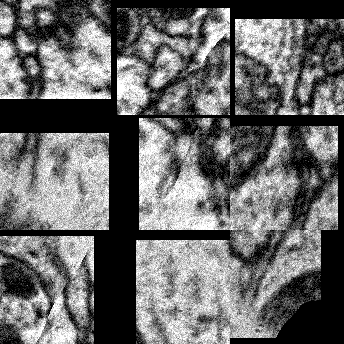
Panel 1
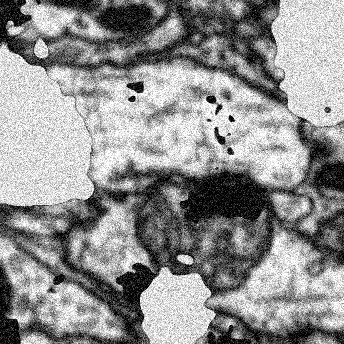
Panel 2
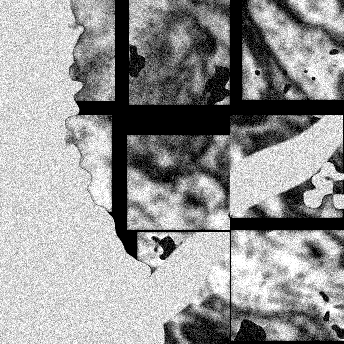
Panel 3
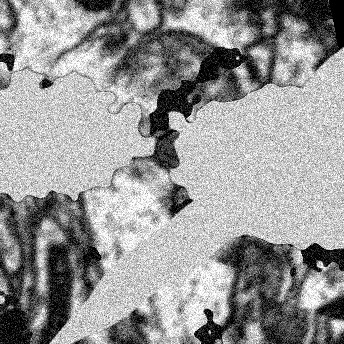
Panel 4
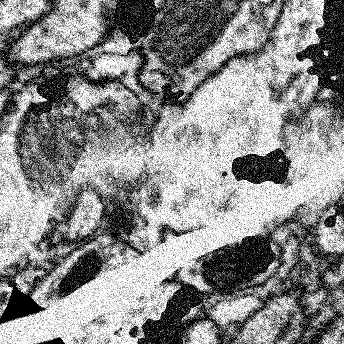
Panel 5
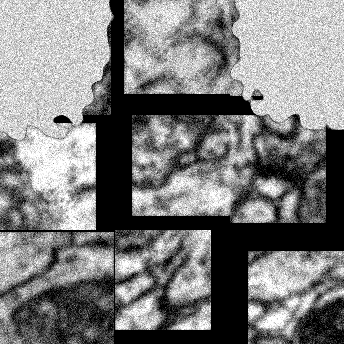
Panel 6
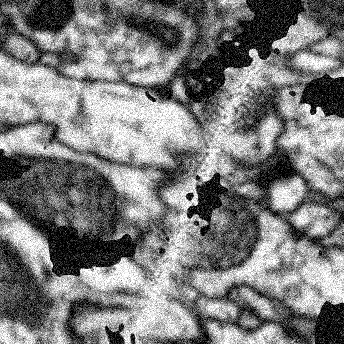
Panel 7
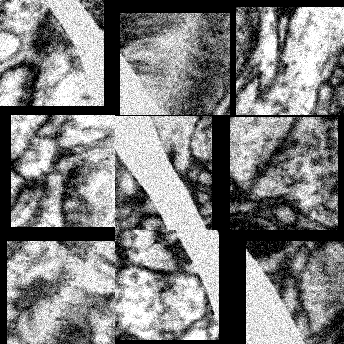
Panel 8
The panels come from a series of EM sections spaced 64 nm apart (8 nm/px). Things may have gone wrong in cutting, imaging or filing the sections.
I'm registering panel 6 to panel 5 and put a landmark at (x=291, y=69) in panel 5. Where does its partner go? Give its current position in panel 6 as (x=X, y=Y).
(x=193, y=195)

